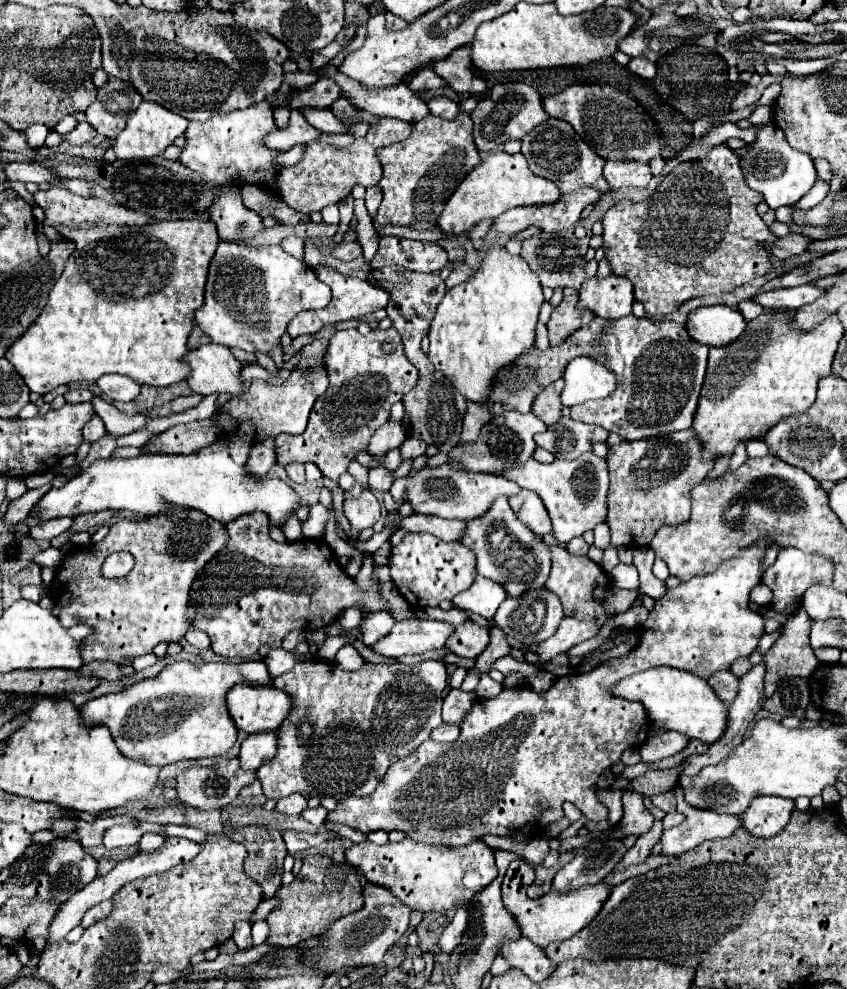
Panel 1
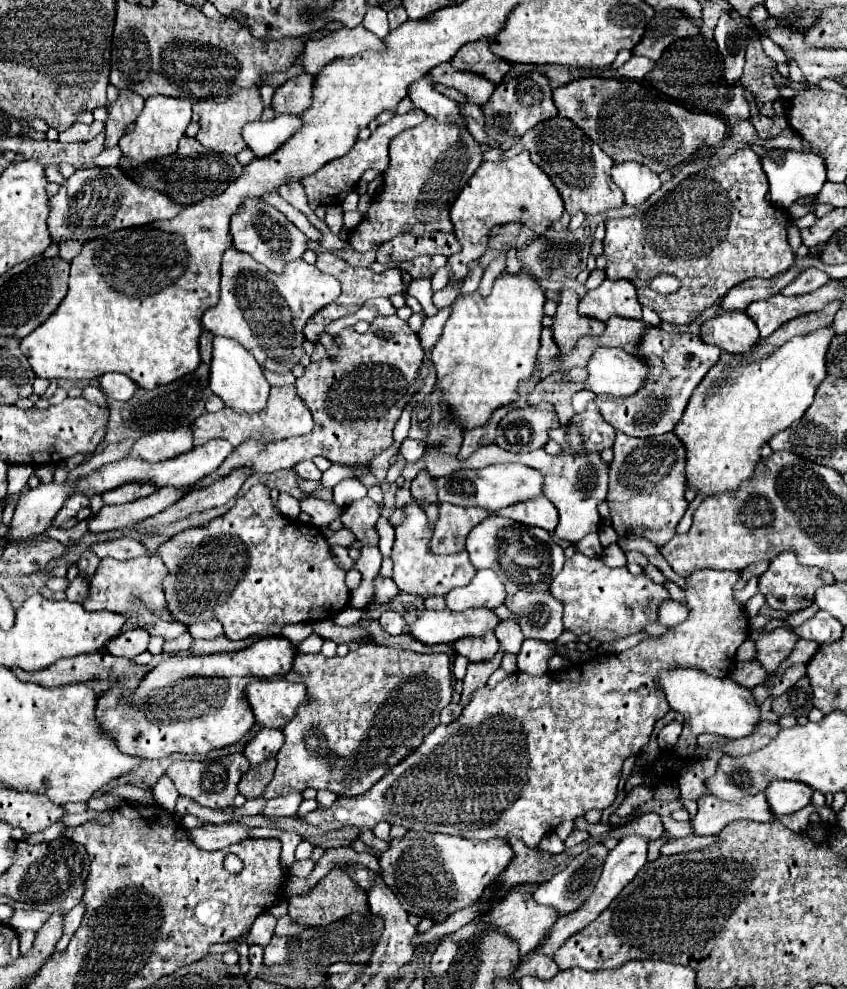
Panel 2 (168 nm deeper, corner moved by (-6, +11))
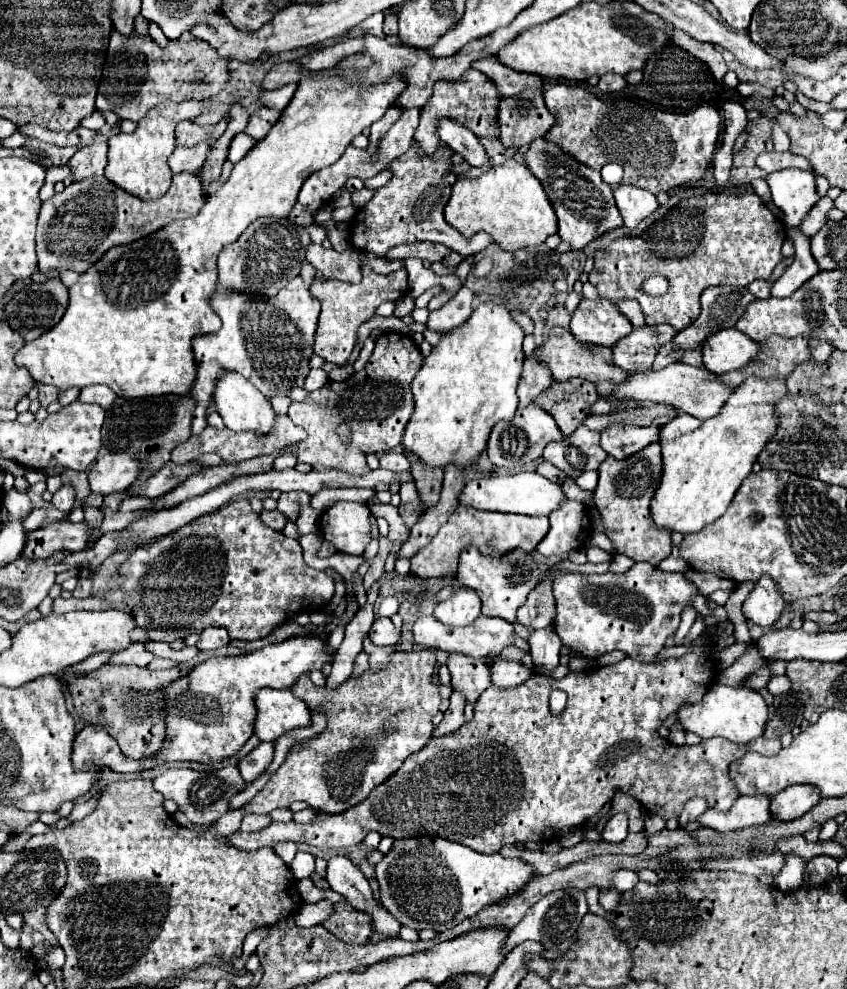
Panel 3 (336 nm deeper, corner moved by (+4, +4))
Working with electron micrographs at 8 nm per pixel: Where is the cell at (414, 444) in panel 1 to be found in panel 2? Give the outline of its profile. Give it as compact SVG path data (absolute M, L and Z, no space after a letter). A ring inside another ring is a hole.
M404 439L400 445L400 453L406 461L418 461L424 449L426 449L424 441L416 441L416 439Z

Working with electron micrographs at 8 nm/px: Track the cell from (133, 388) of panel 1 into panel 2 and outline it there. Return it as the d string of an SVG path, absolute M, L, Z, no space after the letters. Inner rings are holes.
M106 373L106 375L100 377L100 389L102 389L108 397L112 397L112 399L116 399L116 401L128 401L138 387L136 387L136 383L132 383L126 375Z

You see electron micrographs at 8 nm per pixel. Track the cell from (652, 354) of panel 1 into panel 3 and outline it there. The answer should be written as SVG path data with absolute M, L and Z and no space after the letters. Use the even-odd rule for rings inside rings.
M618 422L600 432L600 444L610 456L622 460L634 452L640 452L644 446L658 442L660 430L662 426L632 426L626 422Z

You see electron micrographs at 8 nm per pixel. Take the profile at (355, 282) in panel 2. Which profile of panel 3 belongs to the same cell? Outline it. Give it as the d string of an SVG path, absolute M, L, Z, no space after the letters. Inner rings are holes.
M370 268L368 272L362 272L364 278L360 284L344 284L338 280L320 280L314 278L310 292L322 302L322 312L320 312L320 320L318 320L318 328L314 334L314 354L318 354L320 358L336 364L336 366L344 366L354 350L356 344L356 330L362 322L370 320L378 308L378 304L386 302L386 300L398 300L408 289L408 274L406 270L396 270L392 274L374 274Z

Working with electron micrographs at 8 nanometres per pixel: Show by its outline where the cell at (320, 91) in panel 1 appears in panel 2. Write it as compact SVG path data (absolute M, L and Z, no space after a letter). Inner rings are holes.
M304 73L278 87L272 97L274 113L300 115L304 109L308 109L308 105L312 103L312 83L314 83L314 75Z

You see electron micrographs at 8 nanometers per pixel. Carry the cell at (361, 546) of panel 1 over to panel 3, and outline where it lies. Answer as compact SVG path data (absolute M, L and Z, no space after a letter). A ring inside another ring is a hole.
M460 506L448 522L438 530L438 534L432 538L428 546L424 546L416 556L412 558L412 572L418 578L434 578L434 576L444 576L446 572L456 572L458 566L458 556L460 552L474 544L480 548L484 554L492 556L502 556L514 548L522 548L532 552L538 542L546 536L548 532L548 516L522 516L522 514L500 514L500 512L482 512L474 508Z

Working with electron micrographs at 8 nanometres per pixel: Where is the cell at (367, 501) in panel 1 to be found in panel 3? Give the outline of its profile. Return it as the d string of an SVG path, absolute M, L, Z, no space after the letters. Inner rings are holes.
M336 502L328 508L320 520L318 530L324 532L324 540L332 542L338 552L362 556L370 542L370 510L360 502Z

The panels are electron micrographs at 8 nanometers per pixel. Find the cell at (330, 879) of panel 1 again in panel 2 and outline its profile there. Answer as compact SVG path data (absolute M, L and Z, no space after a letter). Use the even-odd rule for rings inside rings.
M342 867L332 869L324 879L320 879L320 883L312 889L312 893L308 897L290 897L288 899L288 913L296 923L308 925L308 927L322 927L322 925L330 925L338 919L344 919L352 913L360 913L366 915L368 913L368 899L366 899L366 891L360 889L360 885L356 881L352 881Z

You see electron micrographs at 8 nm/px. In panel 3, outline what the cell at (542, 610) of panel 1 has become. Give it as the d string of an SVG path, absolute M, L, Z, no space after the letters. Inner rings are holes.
M552 626L536 628L534 632L530 632L528 644L530 644L530 654L534 660L534 666L552 670L558 664L562 642L558 640L558 634L554 632Z

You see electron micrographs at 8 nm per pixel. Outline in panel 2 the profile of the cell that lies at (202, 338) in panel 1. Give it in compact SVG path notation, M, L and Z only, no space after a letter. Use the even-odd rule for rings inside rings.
M210 331L202 333L202 337L200 337L202 365L190 377L186 377L182 383L168 383L168 385L156 387L152 391L138 389L132 395L132 399L128 399L122 405L120 415L122 415L122 423L124 423L126 429L140 431L140 433L176 429L176 427L190 425L198 415L204 413L204 399L202 399L202 395L206 395L206 389L208 389L208 369L210 369L210 361L212 361L212 339L214 339L214 335Z

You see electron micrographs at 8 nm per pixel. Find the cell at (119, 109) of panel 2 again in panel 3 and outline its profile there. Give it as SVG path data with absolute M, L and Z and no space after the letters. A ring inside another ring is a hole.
M100 145L99 148L85 146L78 150L78 156L72 156L72 160L70 160L72 180L100 176L107 165L107 152L107 145Z

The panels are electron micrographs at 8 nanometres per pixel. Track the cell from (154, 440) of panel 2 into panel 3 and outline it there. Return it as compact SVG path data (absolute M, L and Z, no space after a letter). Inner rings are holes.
M126 452L102 456L90 468L90 474L88 474L90 488L92 492L98 492L102 496L112 492L122 492L138 478L142 468L144 468L144 462Z

